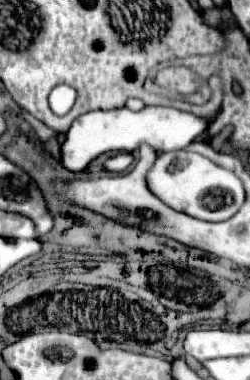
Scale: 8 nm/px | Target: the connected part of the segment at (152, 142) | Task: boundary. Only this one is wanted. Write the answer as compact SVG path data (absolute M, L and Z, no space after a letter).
M145 106L139 112L131 112L129 108L119 110L95 110L79 116L61 146L63 166L71 172L83 172L91 160L105 152L133 152L141 142L147 142L157 152L183 150L193 140L197 140L207 130L207 120L193 116L189 112L181 112L177 108L167 106Z

